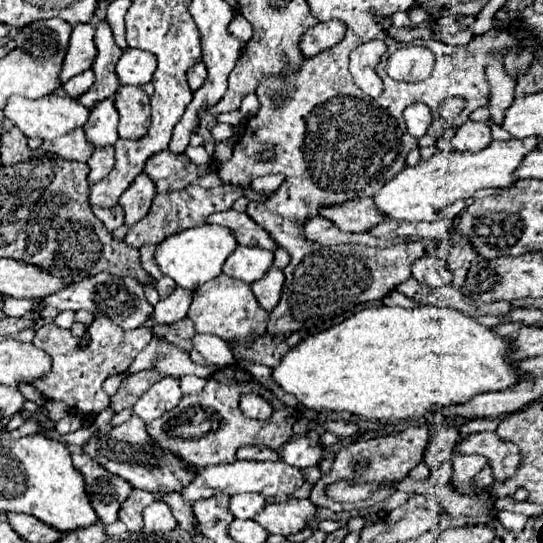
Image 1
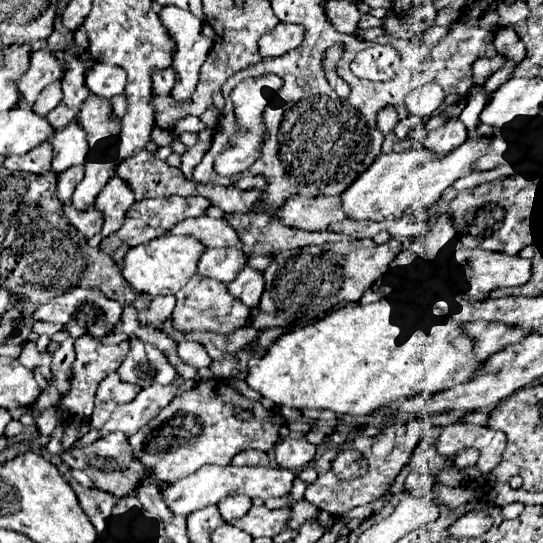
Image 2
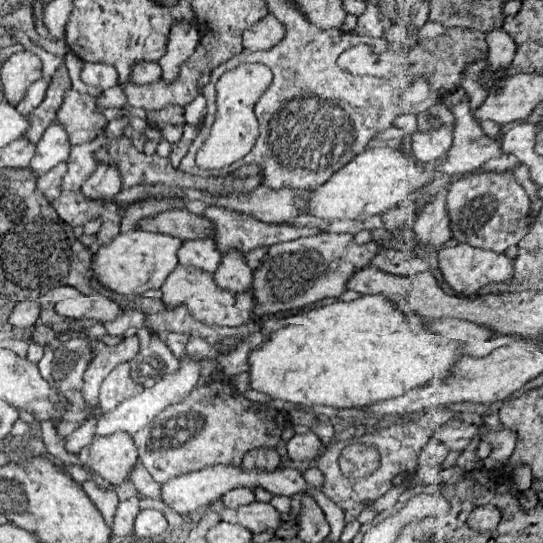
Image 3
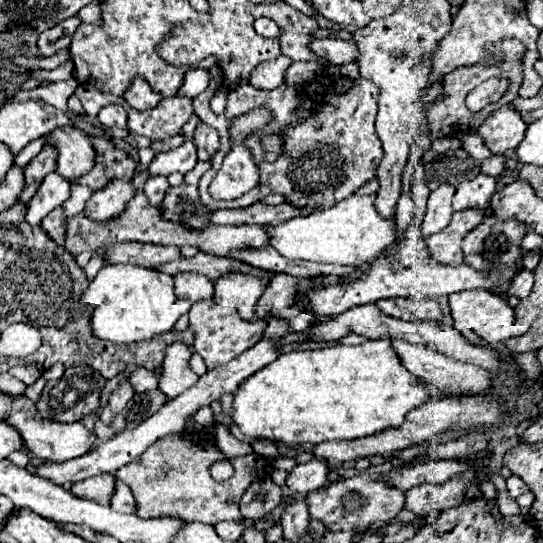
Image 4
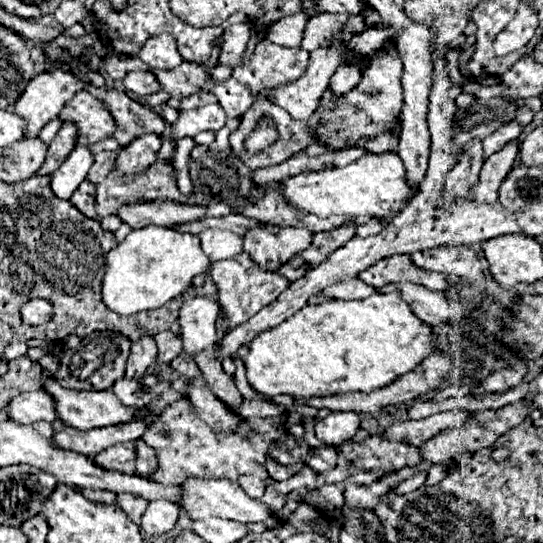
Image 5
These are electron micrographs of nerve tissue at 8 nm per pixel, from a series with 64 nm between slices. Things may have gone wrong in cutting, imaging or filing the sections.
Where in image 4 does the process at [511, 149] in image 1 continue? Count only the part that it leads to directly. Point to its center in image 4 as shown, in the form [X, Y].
[353, 234]

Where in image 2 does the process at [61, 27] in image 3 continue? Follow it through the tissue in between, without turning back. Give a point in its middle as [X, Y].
[77, 11]

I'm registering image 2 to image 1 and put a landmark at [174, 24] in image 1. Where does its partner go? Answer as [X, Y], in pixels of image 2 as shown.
[141, 34]

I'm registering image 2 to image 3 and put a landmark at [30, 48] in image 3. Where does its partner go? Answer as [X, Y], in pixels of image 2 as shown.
[43, 54]

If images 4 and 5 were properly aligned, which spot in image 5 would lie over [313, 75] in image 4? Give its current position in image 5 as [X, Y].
[336, 29]

